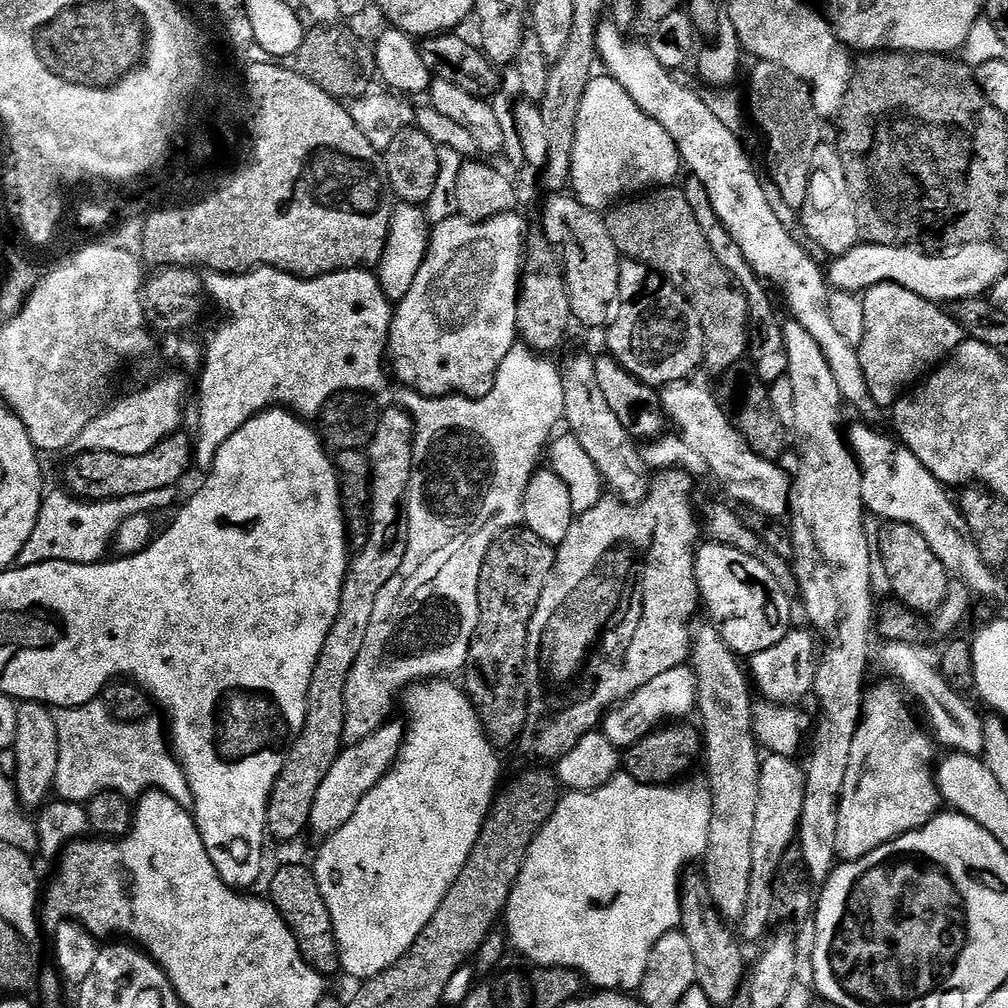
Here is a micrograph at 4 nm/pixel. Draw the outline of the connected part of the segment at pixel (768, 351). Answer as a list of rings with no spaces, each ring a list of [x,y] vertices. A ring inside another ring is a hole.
[[[689,177],[682,190],[686,194],[687,202],[694,210],[698,226],[702,227],[702,232],[706,234],[710,248],[714,251],[714,256],[722,266],[736,279],[741,290],[748,299],[748,318],[750,321],[750,339],[748,341],[748,356],[752,360],[752,368],[756,371],[755,379],[763,382],[765,385],[772,385],[775,380],[787,376],[788,374],[788,351],[784,341],[784,324],[782,320],[776,317],[776,308],[772,305],[772,300],[768,297],[769,289],[765,281],[761,280],[749,263],[746,262],[746,256],[740,249],[738,242],[726,230],[725,224],[714,213],[714,208],[710,205],[709,192],[703,186],[702,182],[695,177]],[[765,288],[765,289],[764,289]]]

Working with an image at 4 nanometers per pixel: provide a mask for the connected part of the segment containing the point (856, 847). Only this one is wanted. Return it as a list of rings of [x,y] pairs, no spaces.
[[[891,683],[867,689],[854,746],[850,746],[850,766],[846,766],[846,782],[842,786],[836,843],[836,855],[844,862],[860,860],[878,850],[878,846],[926,827],[942,808],[934,775],[937,745],[923,727],[916,725],[901,685]]]

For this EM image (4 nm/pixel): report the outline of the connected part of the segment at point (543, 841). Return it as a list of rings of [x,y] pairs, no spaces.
[[[617,774],[610,782],[606,782],[606,786],[595,788],[593,792],[568,792],[561,799],[546,826],[542,826],[542,830],[534,838],[526,862],[518,874],[516,888],[512,891],[510,944],[519,955],[533,964],[541,964],[547,968],[572,968],[596,990],[619,990],[625,994],[632,994],[640,989],[642,978],[646,974],[646,966],[650,962],[650,954],[658,938],[662,938],[662,934],[677,931],[680,927],[680,882],[686,869],[691,865],[688,863],[703,858],[710,842],[712,794],[708,791],[707,783],[688,784],[685,788],[672,787],[676,786],[639,784],[627,774]]]

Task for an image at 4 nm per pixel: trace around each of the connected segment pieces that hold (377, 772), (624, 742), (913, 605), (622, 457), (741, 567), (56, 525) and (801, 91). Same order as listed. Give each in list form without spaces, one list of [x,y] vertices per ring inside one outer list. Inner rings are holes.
[[[389,722],[366,738],[349,743],[340,749],[334,766],[330,766],[330,774],[322,778],[322,786],[318,786],[318,794],[314,794],[314,806],[310,806],[308,828],[319,838],[333,836],[350,818],[354,818],[354,810],[358,810],[358,802],[378,786],[380,779],[388,773],[396,763],[398,749],[404,743],[406,732],[395,722]]]
[[[681,666],[674,670],[666,670],[666,674],[654,678],[654,682],[646,682],[646,686],[642,686],[634,695],[621,700],[605,715],[602,731],[616,749],[623,750],[646,738],[665,722],[683,721],[691,712],[693,715],[697,708],[696,675],[692,673],[691,667]]]
[[[887,523],[878,540],[878,558],[882,560],[888,582],[897,601],[917,614],[935,613],[946,598],[951,580],[944,563],[929,548],[929,543],[909,524]]]
[[[584,352],[568,356],[562,363],[564,377],[564,420],[567,431],[590,454],[594,466],[600,472],[601,481],[609,493],[615,494],[626,504],[640,504],[648,497],[650,469],[646,466],[642,448],[632,435],[618,422],[614,410],[606,403],[602,389],[598,387],[598,377],[594,375],[595,359]]]
[[[704,542],[696,549],[696,585],[700,588],[703,607],[708,607],[707,619],[722,634],[727,644],[740,644],[744,658],[764,650],[764,644],[774,646],[776,636],[786,635],[793,627],[791,612],[794,604],[789,593],[774,582],[774,574],[766,570],[761,560],[725,544]]]
[[[179,487],[150,490],[150,494],[137,496],[121,496],[114,500],[81,500],[67,491],[49,491],[40,501],[38,522],[34,526],[34,534],[22,546],[22,554],[18,554],[16,564],[21,568],[38,566],[42,562],[70,562],[71,564],[98,564],[109,555],[113,547],[118,526],[126,518],[143,512],[155,513],[155,508],[168,508],[180,496]]]
[[[765,60],[753,63],[752,68],[752,108],[768,139],[768,158],[772,170],[772,180],[776,183],[775,195],[780,195],[779,203],[792,210],[799,210],[810,194],[812,163],[816,153],[821,151],[820,124],[822,117],[816,113],[812,90],[804,80],[800,80],[790,70]]]

